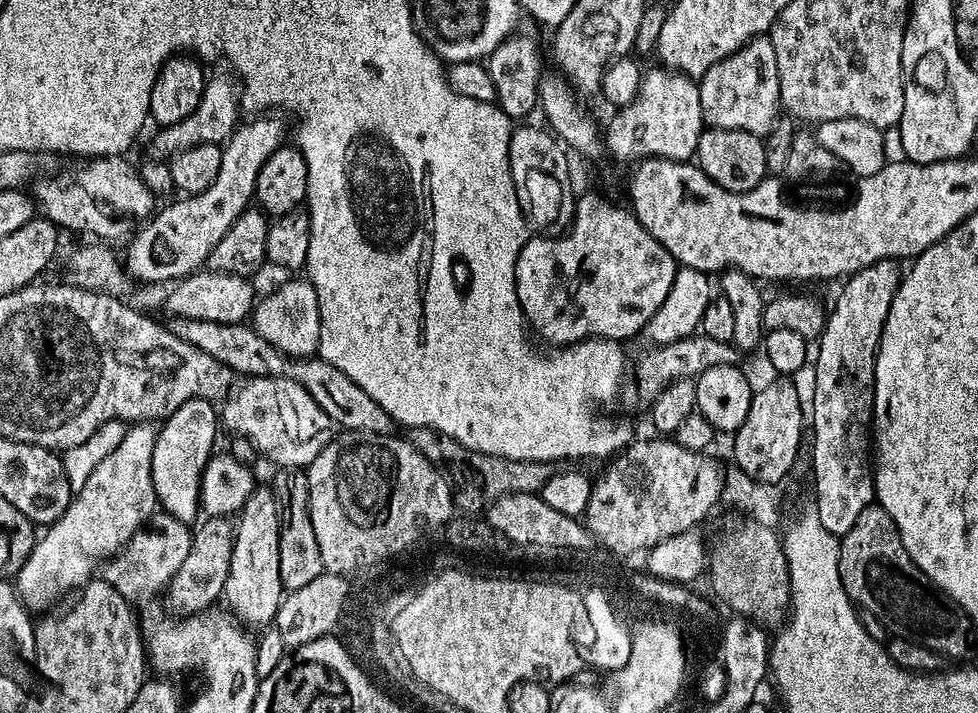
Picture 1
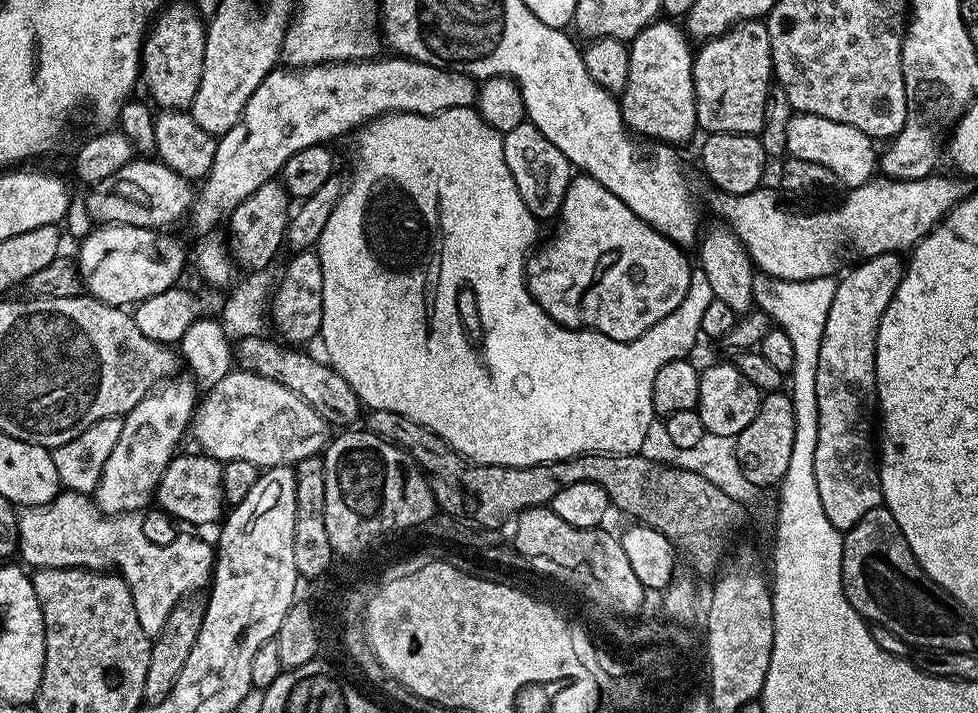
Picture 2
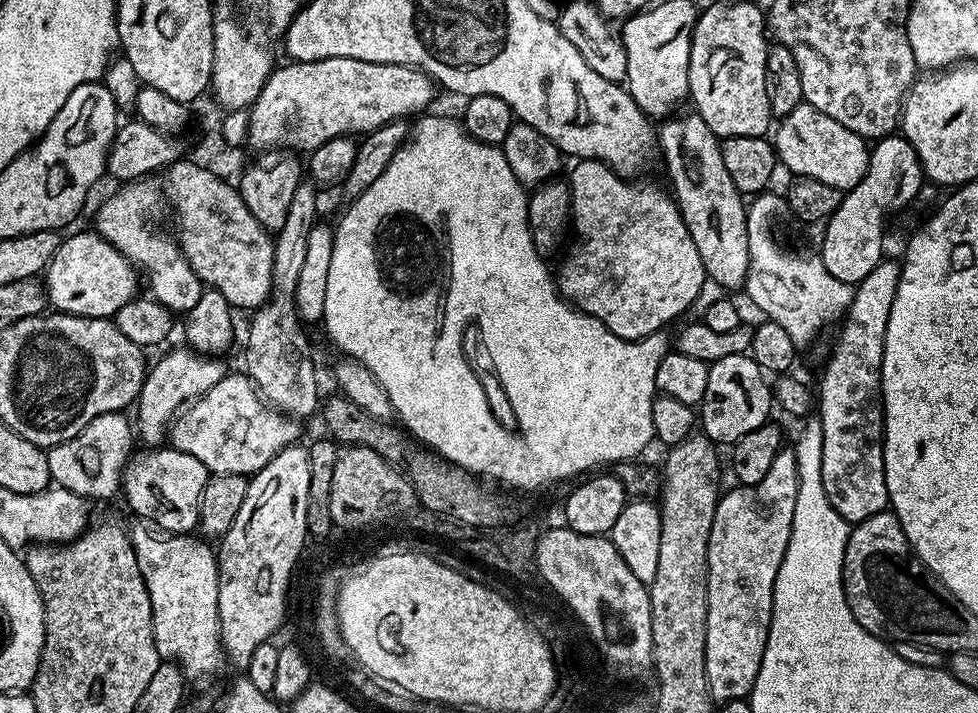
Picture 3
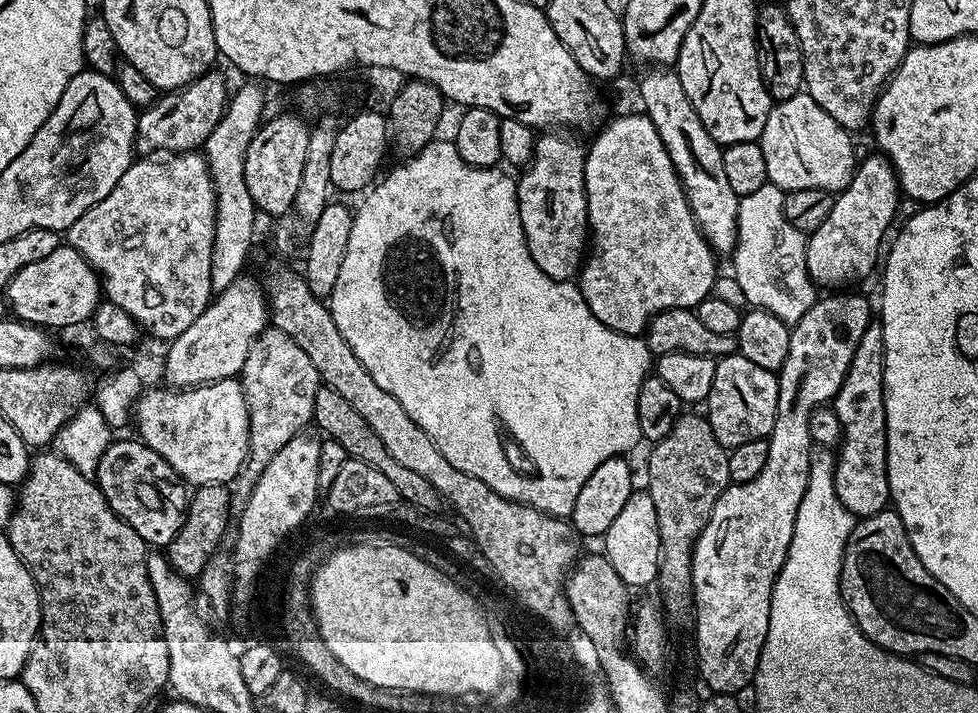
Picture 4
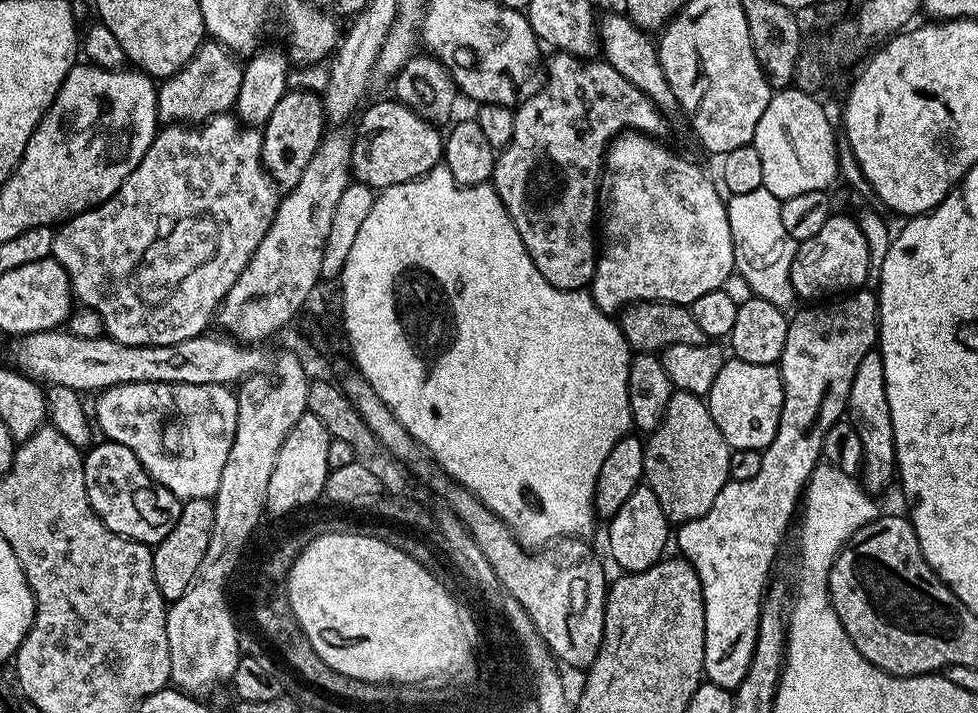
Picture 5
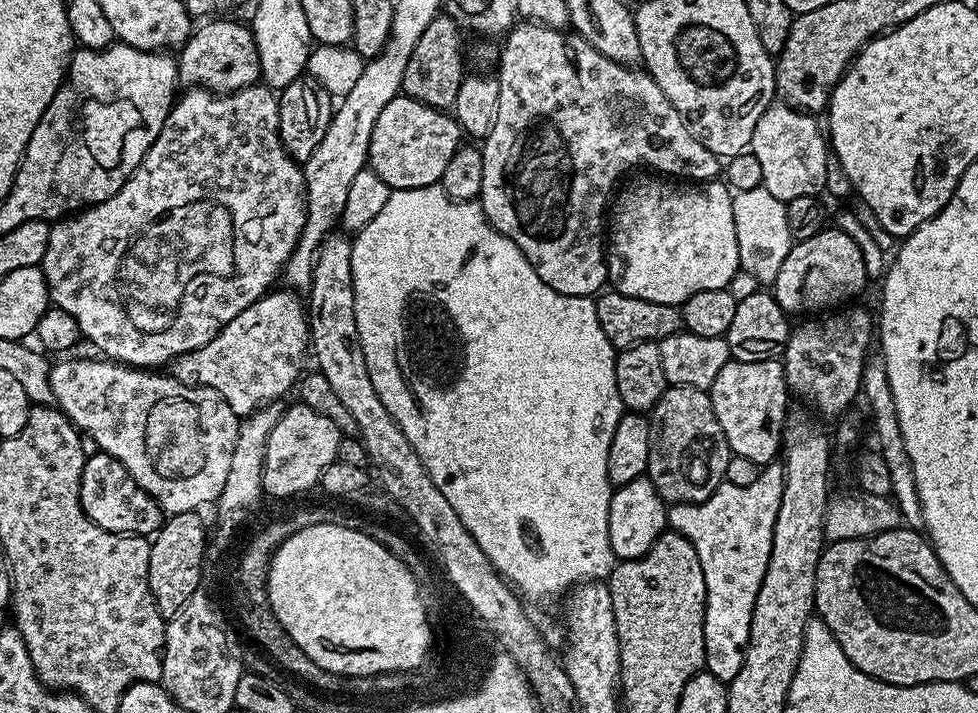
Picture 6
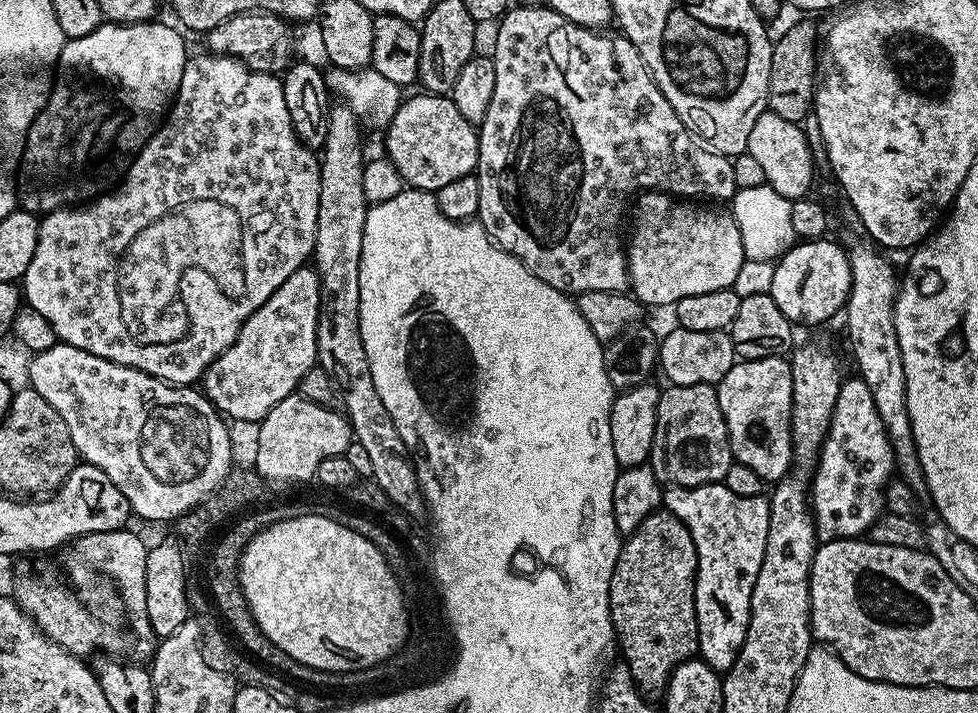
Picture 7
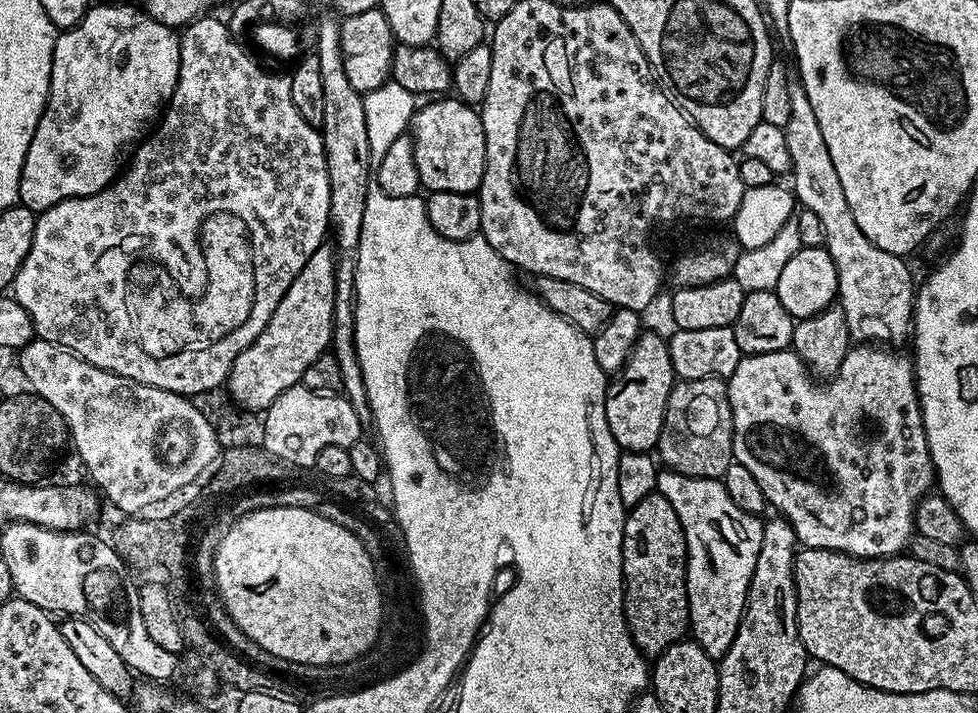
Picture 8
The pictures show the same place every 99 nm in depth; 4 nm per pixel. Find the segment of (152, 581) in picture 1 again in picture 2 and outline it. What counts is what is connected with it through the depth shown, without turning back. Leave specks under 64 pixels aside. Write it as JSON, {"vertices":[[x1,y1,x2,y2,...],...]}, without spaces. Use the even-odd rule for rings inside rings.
{"vertices":[[61,491,60,495,55,496,48,504,43,504,37,508,23,509,16,518,16,542,18,545,19,559,24,559,23,563,29,569,35,570,38,568,90,568,93,572,103,572,105,570,116,569,119,575,124,577,126,586,130,586,130,594,134,598,134,610,138,613,138,622,142,626,144,633,149,638,154,638,162,630,162,626,166,622,166,618,172,611,175,610,177,604,181,603,191,592,196,592,200,587,209,583,210,577,214,571,214,548,210,543,207,544,200,536,176,536,169,544,155,544,150,537,144,533,144,520,140,512,121,512,119,514,102,514,100,509,85,493]]}

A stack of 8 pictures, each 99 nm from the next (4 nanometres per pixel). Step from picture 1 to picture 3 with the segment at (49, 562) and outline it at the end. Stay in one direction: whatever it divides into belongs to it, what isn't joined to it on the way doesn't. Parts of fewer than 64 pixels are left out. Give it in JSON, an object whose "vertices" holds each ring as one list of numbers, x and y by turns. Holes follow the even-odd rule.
{"vertices":[[181,346,177,352,168,352,156,365,147,369,144,385,134,405,134,428,138,433,138,440,144,446,160,446,165,443,170,432,170,425,174,417,189,402,196,400,206,390,218,386,218,382,225,376,223,359,213,358,211,355,201,355]]}

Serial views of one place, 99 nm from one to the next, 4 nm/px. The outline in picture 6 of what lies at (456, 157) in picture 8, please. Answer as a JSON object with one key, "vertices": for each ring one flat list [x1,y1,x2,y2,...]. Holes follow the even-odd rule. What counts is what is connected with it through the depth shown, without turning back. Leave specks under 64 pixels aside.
{"vertices":[[403,94,386,102,378,122,374,122,374,134,370,134,370,150,367,167,382,178,394,190,397,188,425,188,439,184,450,158,462,147,462,133,455,115,431,108]]}

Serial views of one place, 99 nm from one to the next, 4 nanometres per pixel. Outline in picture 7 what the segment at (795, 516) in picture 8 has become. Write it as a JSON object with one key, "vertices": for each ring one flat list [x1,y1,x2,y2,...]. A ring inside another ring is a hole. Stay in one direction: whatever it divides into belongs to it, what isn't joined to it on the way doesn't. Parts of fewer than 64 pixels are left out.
{"vertices":[[771,356,757,360,741,359,733,364,719,384,715,385,722,418,726,418,728,441,732,447,733,461,750,466,765,482,781,480,794,461,792,459,792,366,785,357],[850,378,841,383,832,425,828,428,828,435,824,437,824,446,816,461,810,485,810,511,816,525,816,535,821,541,863,537,867,533,864,531,876,519,876,523,881,519,885,511,885,488,898,468,896,458,890,458,890,462,880,470,866,470,876,468,876,464,858,464,860,458,852,452,852,394,856,388,860,388,860,396,870,396,870,390,862,386,862,379]]}

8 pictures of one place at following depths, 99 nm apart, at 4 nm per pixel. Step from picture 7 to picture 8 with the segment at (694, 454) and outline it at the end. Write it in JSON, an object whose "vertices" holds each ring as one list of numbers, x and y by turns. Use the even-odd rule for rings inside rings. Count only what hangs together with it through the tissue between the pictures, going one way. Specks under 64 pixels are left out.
{"vertices":[[721,377,677,379,666,402,662,434,658,438,655,451,660,452,659,463,669,472,707,480,723,478,726,470,734,463,734,457,728,385]]}

